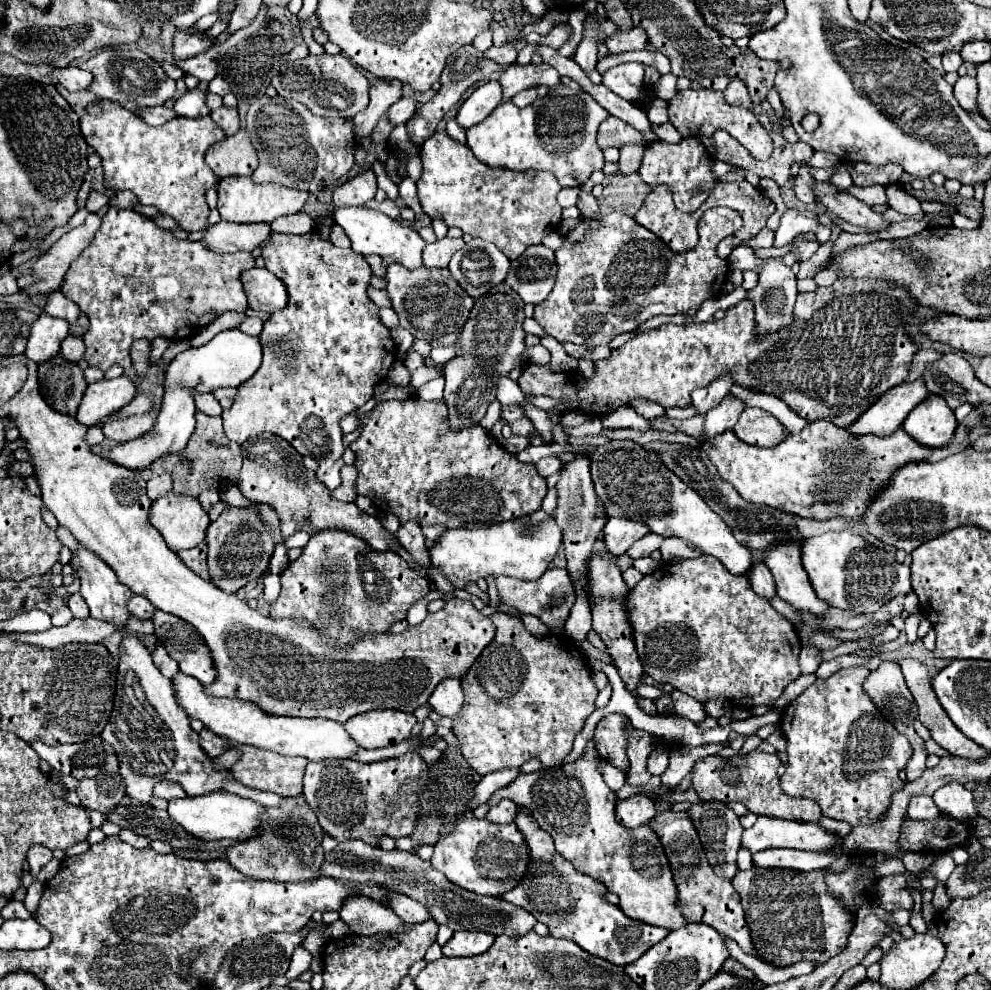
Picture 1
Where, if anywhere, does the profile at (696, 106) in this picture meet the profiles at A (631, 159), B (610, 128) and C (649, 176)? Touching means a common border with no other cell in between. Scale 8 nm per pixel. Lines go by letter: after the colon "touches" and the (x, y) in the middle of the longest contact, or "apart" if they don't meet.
A: apart
B: apart
C: touches (690, 136)

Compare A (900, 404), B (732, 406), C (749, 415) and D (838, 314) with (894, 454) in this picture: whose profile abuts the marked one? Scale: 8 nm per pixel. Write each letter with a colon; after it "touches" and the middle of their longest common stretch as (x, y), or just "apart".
A: touches (872, 433)
B: touches (718, 434)
C: touches (757, 445)
D: touches (828, 421)

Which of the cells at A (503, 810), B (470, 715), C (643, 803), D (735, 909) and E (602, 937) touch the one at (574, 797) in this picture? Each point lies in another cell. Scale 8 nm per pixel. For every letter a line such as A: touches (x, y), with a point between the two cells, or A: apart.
A: touches (513, 800)
B: touches (552, 766)
C: touches (621, 823)
D: touches (671, 872)
E: touches (564, 857)

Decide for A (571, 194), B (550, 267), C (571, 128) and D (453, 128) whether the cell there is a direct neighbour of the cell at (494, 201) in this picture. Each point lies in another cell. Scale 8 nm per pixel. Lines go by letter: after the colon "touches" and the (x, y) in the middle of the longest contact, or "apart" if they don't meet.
A: touches (556, 199)
B: touches (525, 249)
C: touches (511, 169)
D: touches (454, 139)

